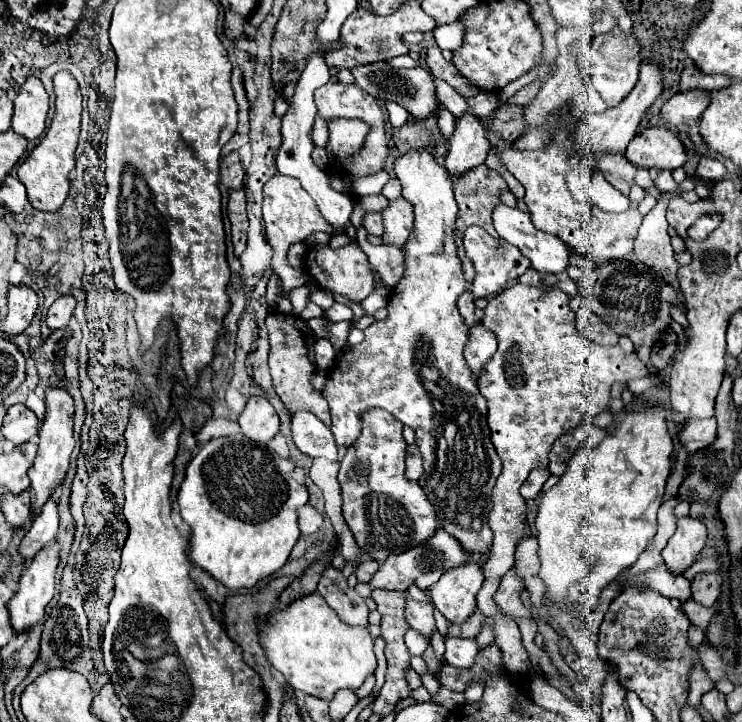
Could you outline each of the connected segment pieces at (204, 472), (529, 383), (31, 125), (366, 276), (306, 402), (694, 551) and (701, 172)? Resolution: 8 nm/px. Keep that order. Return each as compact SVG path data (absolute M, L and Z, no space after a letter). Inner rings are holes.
M264 395L248 399L238 425L248 439L242 433L212 439L188 463L178 507L192 529L192 561L228 589L250 589L284 567L300 537L296 511L308 503L308 491L290 477L292 461L258 445L278 433L278 415Z
M516 283L508 289L504 289L502 293L498 293L496 297L492 297L488 301L488 305L484 309L484 317L482 317L482 325L486 329L494 331L494 335L498 337L498 351L482 367L480 377L478 377L478 387L480 387L480 393L488 401L488 419L486 421L490 427L492 445L494 445L494 449L502 461L502 473L496 479L496 485L492 489L490 529L494 531L494 543L492 543L490 559L484 567L486 581L478 593L478 609L486 617L496 621L496 641L494 643L502 651L504 667L514 677L528 675L532 667L528 661L528 653L522 647L518 625L500 613L500 607L496 607L496 601L494 601L494 593L496 593L498 581L502 579L504 571L508 571L514 565L516 541L524 535L526 501L520 497L520 485L524 483L524 479L528 477L528 473L532 469L548 465L548 453L550 453L550 447L552 447L556 437L560 437L564 431L568 431L572 427L578 427L586 415L596 415L596 413L602 413L608 409L612 383L630 381L630 379L638 379L638 377L648 375L644 363L638 359L636 353L624 353L620 349L620 345L604 347L598 343L590 343L578 331L576 321L574 321L574 313L570 311L568 301L570 301L570 297L564 291L560 291L558 287L544 291L540 287Z
M28 77L26 83L20 87L18 97L14 99L14 117L12 129L26 137L36 139L46 129L46 115L48 115L48 93L38 77Z
M350 243L350 245L344 245L340 249L332 249L330 245L322 245L322 247L316 245L308 253L306 269L310 271L310 275L318 287L322 287L330 293L340 293L354 303L360 303L374 289L372 267L370 267L368 257L364 255L364 251L360 249L358 243Z
M278 311L268 315L266 327L270 331L270 375L272 375L274 391L278 393L278 397L282 399L282 403L286 405L286 409L290 413L310 411L328 427L328 423L330 423L328 403L320 395L320 391L316 391L312 387L312 375L316 373L316 361L314 361L316 337L314 337L314 333L308 329L308 325L304 327L304 321L300 317L284 315Z
M682 517L678 521L676 533L670 537L668 545L662 549L662 557L666 567L680 575L684 573L702 551L706 543L706 527L692 517Z
M702 157L698 163L698 171L696 177L704 183L714 183L714 181L722 181L726 177L726 167L712 157Z

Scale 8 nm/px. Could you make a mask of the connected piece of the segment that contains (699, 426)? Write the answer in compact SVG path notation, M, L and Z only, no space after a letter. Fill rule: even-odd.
M690 419L688 427L680 431L680 439L690 453L712 445L716 441L716 419Z

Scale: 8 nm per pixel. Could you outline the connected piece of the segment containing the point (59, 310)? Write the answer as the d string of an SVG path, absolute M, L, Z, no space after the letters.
M60 295L48 309L48 315L46 315L46 325L50 329L62 329L68 325L72 313L74 313L74 307L76 307L76 299L72 295Z

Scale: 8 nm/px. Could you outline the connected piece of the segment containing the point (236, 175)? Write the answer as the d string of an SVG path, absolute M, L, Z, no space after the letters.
M238 151L226 155L220 163L220 183L228 189L240 189L244 185L244 169L240 165Z

